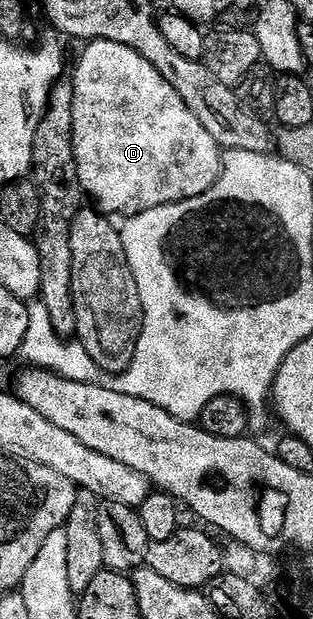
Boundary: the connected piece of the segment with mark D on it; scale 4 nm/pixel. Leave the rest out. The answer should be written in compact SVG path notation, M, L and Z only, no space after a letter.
M97 40L86 43L82 48L84 49L83 55L80 56L79 63L75 66L75 75L73 75L75 84L73 92L73 144L75 145L75 163L79 166L79 179L83 185L84 195L90 201L92 198L96 202L92 203L108 216L116 216L115 214L130 216L165 204L184 202L209 192L209 188L213 188L213 184L219 179L220 170L223 169L224 151L217 144L217 140L213 140L213 136L209 136L205 124L201 124L201 120L197 120L197 116L193 116L193 112L189 112L185 100L181 100L181 96L177 96L177 88L173 88L173 84L169 84L169 80L165 80L165 76L161 76L161 72L157 72L157 68L153 68L153 64L149 64L149 60L145 60L145 56L141 56L125 44L117 44L113 40Z

